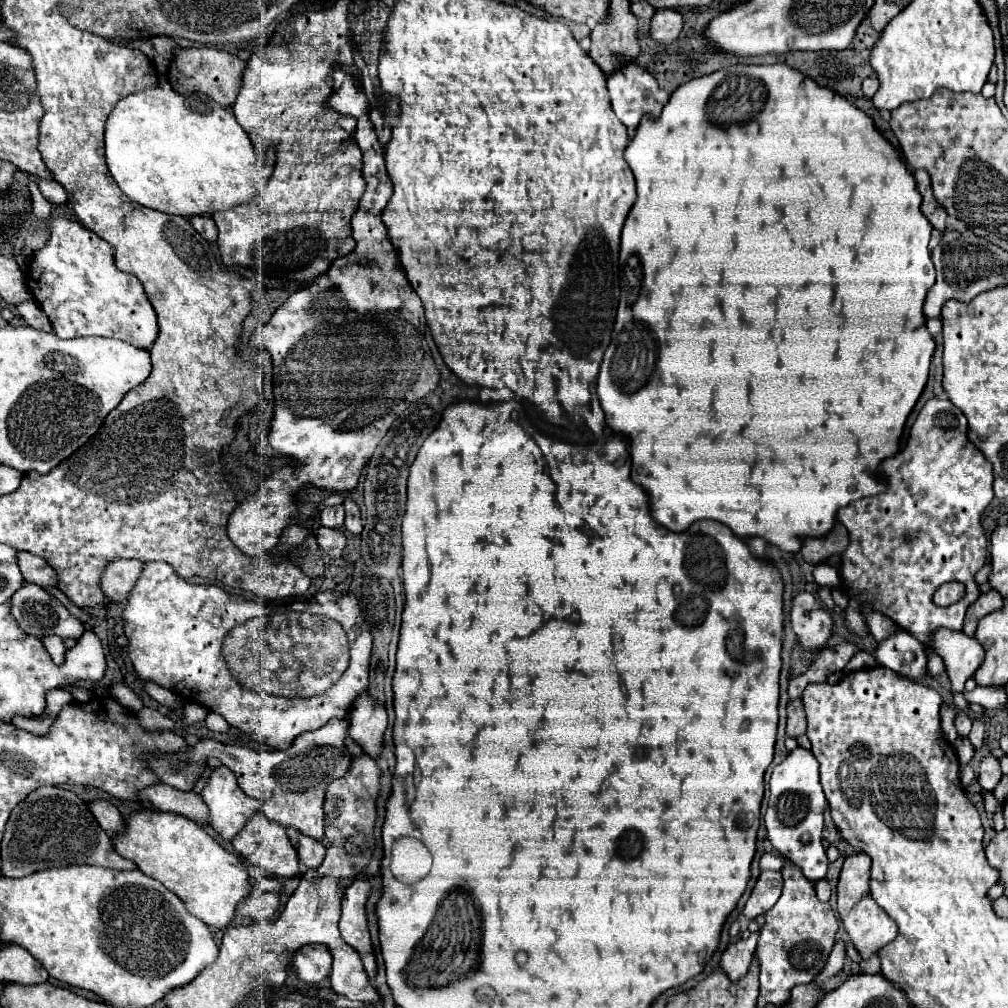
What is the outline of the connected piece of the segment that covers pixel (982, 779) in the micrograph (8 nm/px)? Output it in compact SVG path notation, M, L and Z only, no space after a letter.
M986 756L980 762L980 774L978 774L978 784L982 786L984 792L994 792L996 784L1000 782L1002 772L1000 772L1000 764L994 756Z

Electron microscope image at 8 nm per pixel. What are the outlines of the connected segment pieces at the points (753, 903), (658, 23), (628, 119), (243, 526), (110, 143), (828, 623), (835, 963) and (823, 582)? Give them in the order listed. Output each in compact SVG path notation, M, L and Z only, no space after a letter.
M770 870L762 872L752 888L752 894L750 894L742 914L752 920L752 918L768 912L778 902L780 892L782 892L782 874L770 872Z
M658 10L650 22L650 38L654 42L670 44L682 32L682 16L676 10Z
M622 60L610 72L608 90L614 114L628 128L636 128L644 114L658 116L662 110L662 104L654 98L654 92L658 90L654 76L636 60Z
M338 66L332 72L332 80L334 88L324 108L342 116L354 116L358 120L352 140L362 150L362 176L366 178L366 192L362 194L360 208L352 218L356 250L332 260L328 272L296 290L272 314L272 318L252 334L248 342L250 348L264 348L272 358L274 416L270 420L270 432L266 438L278 454L284 454L294 462L270 472L252 496L236 506L228 520L230 540L248 556L270 552L278 544L282 530L292 520L298 520L300 510L296 496L304 486L328 492L354 490L362 470L368 466L374 454L374 448L386 436L398 414L402 414L418 398L434 392L440 382L440 372L432 360L426 338L420 336L426 332L422 302L408 284L382 222L382 212L390 200L392 190L384 166L384 150L370 122L370 102L362 90L362 72L352 74Z
M160 80L158 86L140 90L122 98L110 112L104 130L106 164L120 186L120 190L132 200L148 208L156 208L178 216L204 216L218 210L234 208L250 202L264 186L264 182L252 180L252 172L263 171L275 165L276 150L270 146L261 166L254 166L256 154L250 138L236 122L234 114L198 92L176 92L168 80Z
M800 592L794 596L790 622L800 644L808 652L818 652L832 632L832 618L828 610L810 592Z
M838 942L838 944L832 948L826 966L824 966L824 968L818 972L818 976L814 978L814 982L826 982L826 980L830 980L832 976L836 976L836 974L842 970L842 966L844 966L844 942Z
M824 563L816 565L813 571L814 580L820 586L840 586L840 574L838 568Z

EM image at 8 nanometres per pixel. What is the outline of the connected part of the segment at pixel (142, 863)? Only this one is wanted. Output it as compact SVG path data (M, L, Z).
M170 812L132 814L126 820L126 832L120 836L114 836L112 842L118 854L132 860L150 878L160 880L170 892L174 892L186 904L188 912L192 912L194 916L198 916L202 922L206 922L216 930L226 930L232 924L236 916L236 906L252 892L246 866L242 862L236 862L236 856L226 852L216 840L212 840L212 836L204 828L200 828L196 822L184 816L170 814Z

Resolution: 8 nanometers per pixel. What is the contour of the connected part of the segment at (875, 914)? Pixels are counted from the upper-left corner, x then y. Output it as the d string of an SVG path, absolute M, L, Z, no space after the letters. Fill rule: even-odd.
M850 854L844 860L840 878L838 878L838 914L844 922L844 928L858 950L862 960L868 960L872 954L876 954L882 946L892 942L896 938L896 924L888 918L888 914L870 898L868 892L868 880L870 880L870 858L866 854Z

